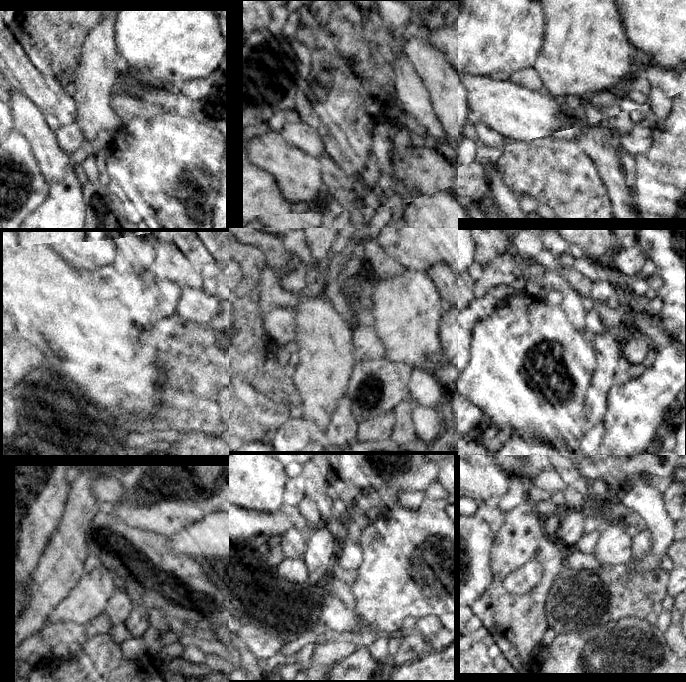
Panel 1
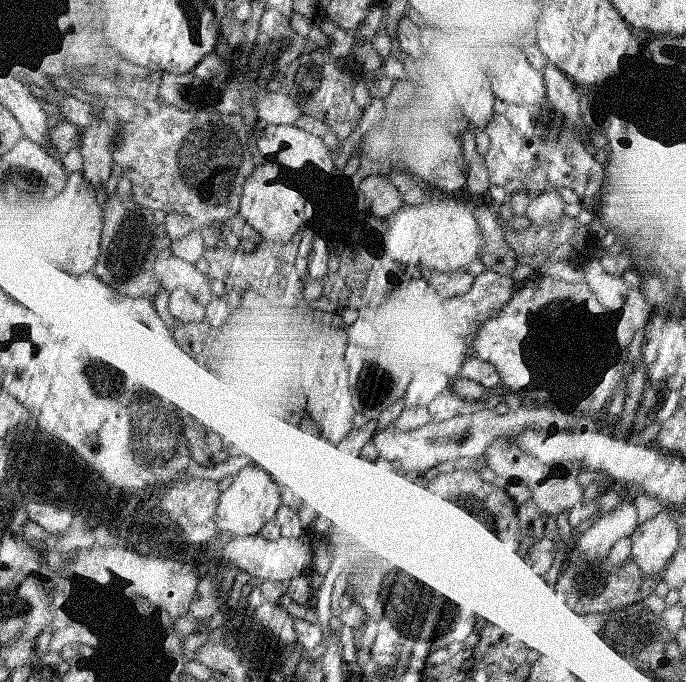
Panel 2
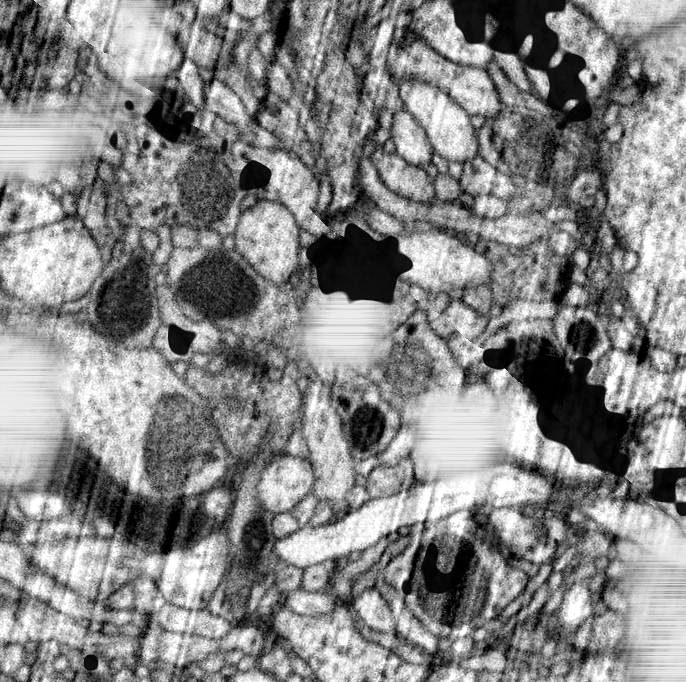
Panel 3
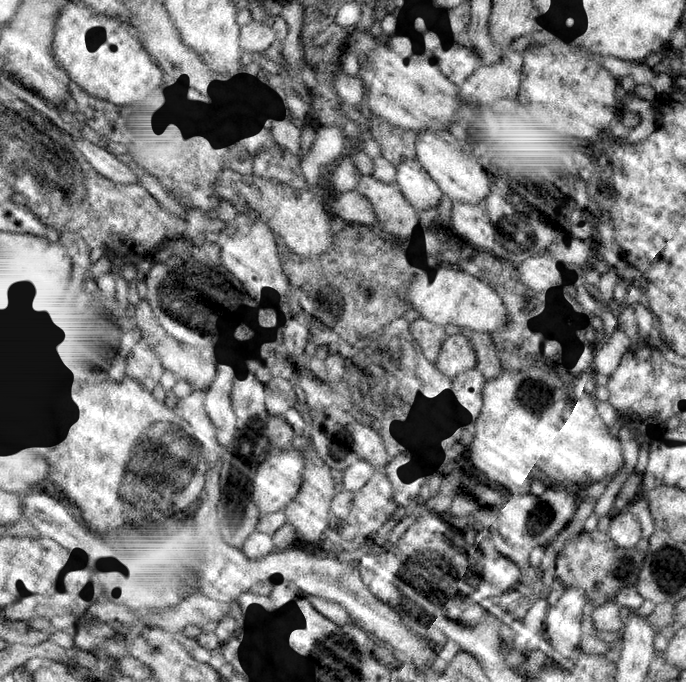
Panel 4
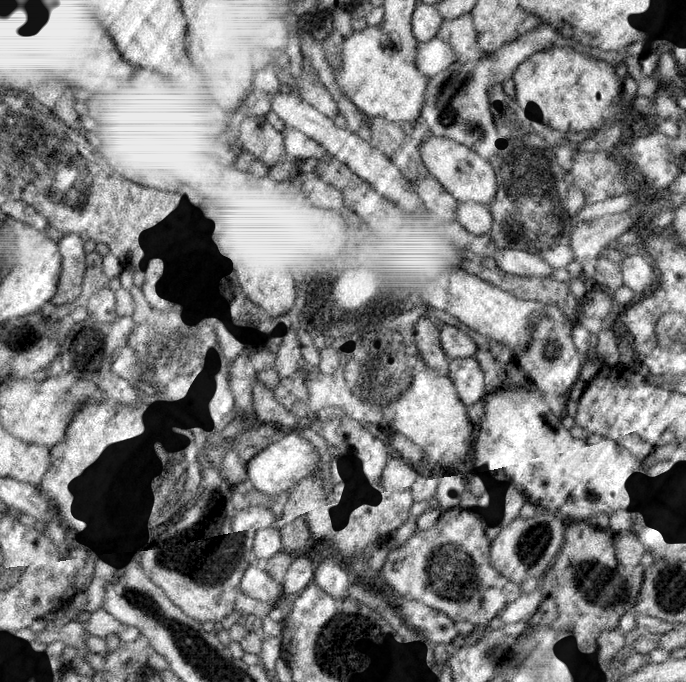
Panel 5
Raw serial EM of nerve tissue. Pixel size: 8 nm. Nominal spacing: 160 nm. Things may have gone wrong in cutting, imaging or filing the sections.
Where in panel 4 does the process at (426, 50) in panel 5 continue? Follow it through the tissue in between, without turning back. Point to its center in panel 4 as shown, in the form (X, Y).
(458, 63)

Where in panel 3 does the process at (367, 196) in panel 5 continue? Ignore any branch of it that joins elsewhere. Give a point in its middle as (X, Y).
(398, 176)

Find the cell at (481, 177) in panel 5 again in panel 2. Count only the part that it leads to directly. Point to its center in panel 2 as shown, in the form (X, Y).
(473, 91)

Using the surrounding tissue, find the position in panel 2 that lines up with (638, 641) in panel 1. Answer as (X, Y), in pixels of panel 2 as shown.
(654, 619)

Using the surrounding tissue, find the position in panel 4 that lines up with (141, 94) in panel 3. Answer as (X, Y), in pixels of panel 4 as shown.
(121, 101)

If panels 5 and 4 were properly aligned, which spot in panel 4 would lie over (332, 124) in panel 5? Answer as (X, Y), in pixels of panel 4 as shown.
(334, 136)

